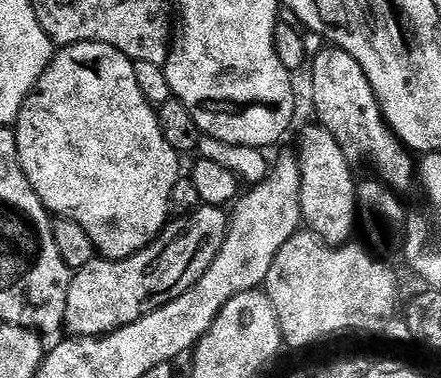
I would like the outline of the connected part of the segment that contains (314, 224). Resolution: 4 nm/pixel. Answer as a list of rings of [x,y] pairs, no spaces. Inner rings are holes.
[[[311,124],[303,128],[302,135],[298,138],[298,154],[296,153],[298,171],[302,173],[300,176],[302,220],[305,229],[317,238],[321,238],[328,246],[347,245],[353,239],[350,237],[354,234],[354,221],[357,223],[360,218],[356,198],[356,175],[354,176],[350,171],[349,160],[351,161],[347,151],[342,150],[340,144],[336,144],[334,137],[323,126]]]

